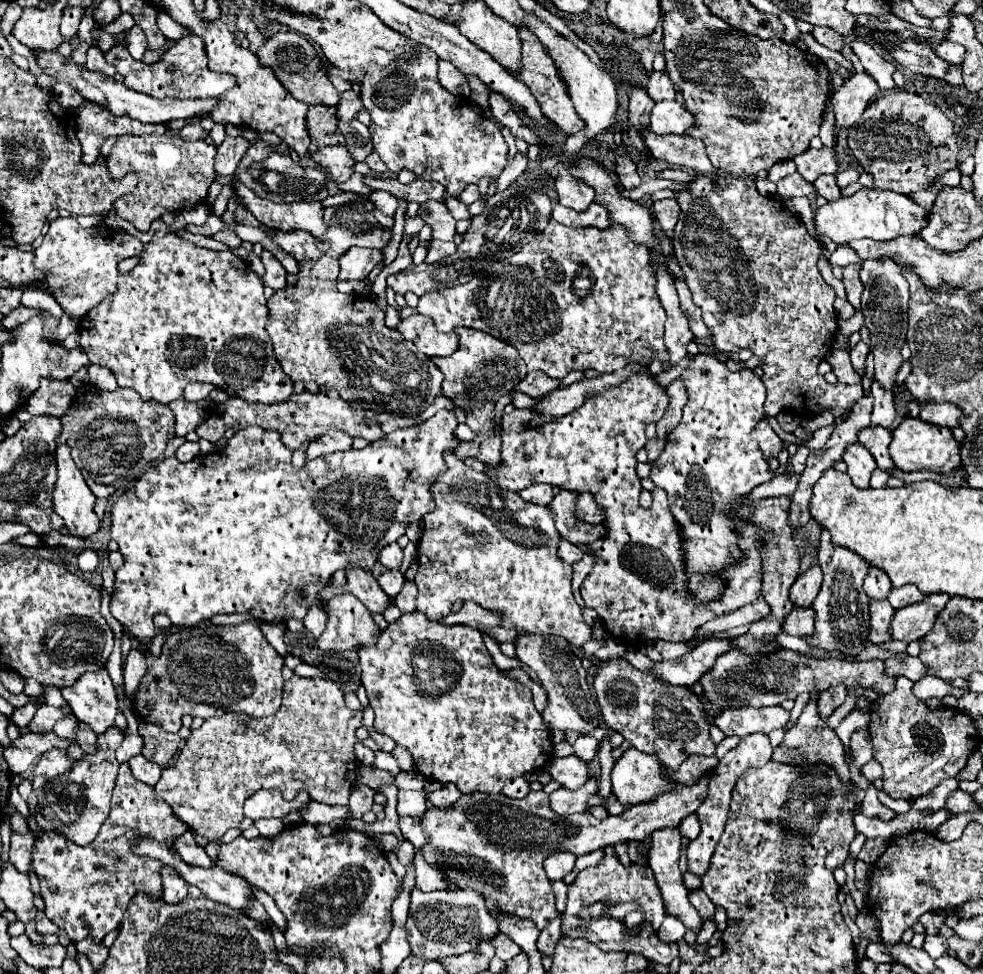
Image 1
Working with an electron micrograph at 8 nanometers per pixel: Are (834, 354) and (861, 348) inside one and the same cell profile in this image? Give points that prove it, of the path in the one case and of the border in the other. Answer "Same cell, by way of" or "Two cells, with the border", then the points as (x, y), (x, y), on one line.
Two cells, with the border (848, 350), (848, 352), (850, 353), (851, 363), (853, 364), (855, 371), (858, 373), (858, 376), (862, 376)

